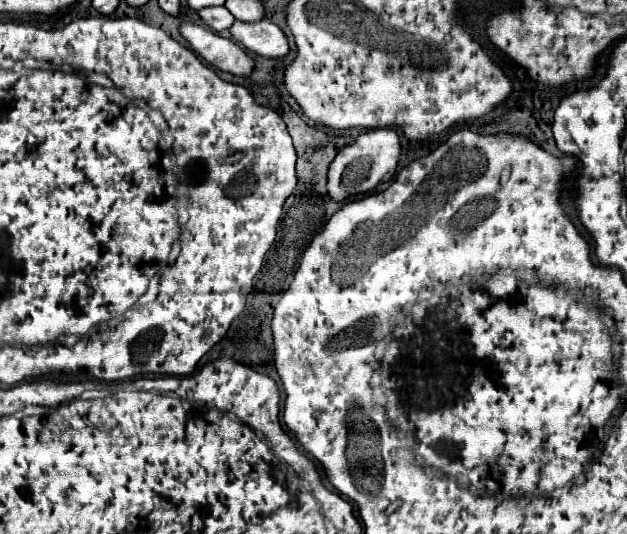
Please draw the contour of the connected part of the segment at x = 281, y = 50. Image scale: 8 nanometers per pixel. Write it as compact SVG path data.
M269 19L257 21L257 23L241 23L235 21L231 27L231 33L237 41L241 41L249 51L271 57L271 59L283 59L289 55L289 41L287 35Z

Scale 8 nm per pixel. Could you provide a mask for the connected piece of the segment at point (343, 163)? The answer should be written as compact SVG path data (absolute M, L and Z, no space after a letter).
M371 129L361 133L353 145L345 145L337 157L333 159L331 167L329 167L329 195L335 201L345 201L349 195L357 195L357 193L365 193L375 189L379 183L387 183L393 179L395 169L397 169L397 161L401 155L401 141L399 141L399 133L397 129Z

